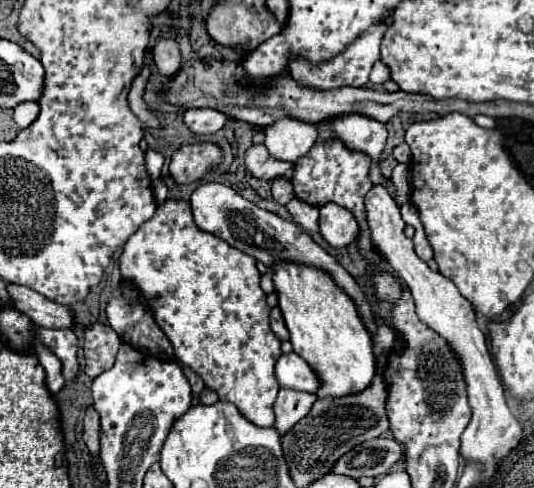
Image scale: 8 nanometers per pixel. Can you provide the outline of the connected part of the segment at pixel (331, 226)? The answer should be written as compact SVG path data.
M328 202L320 206L320 234L330 246L342 248L358 238L360 226L350 210L340 204Z

